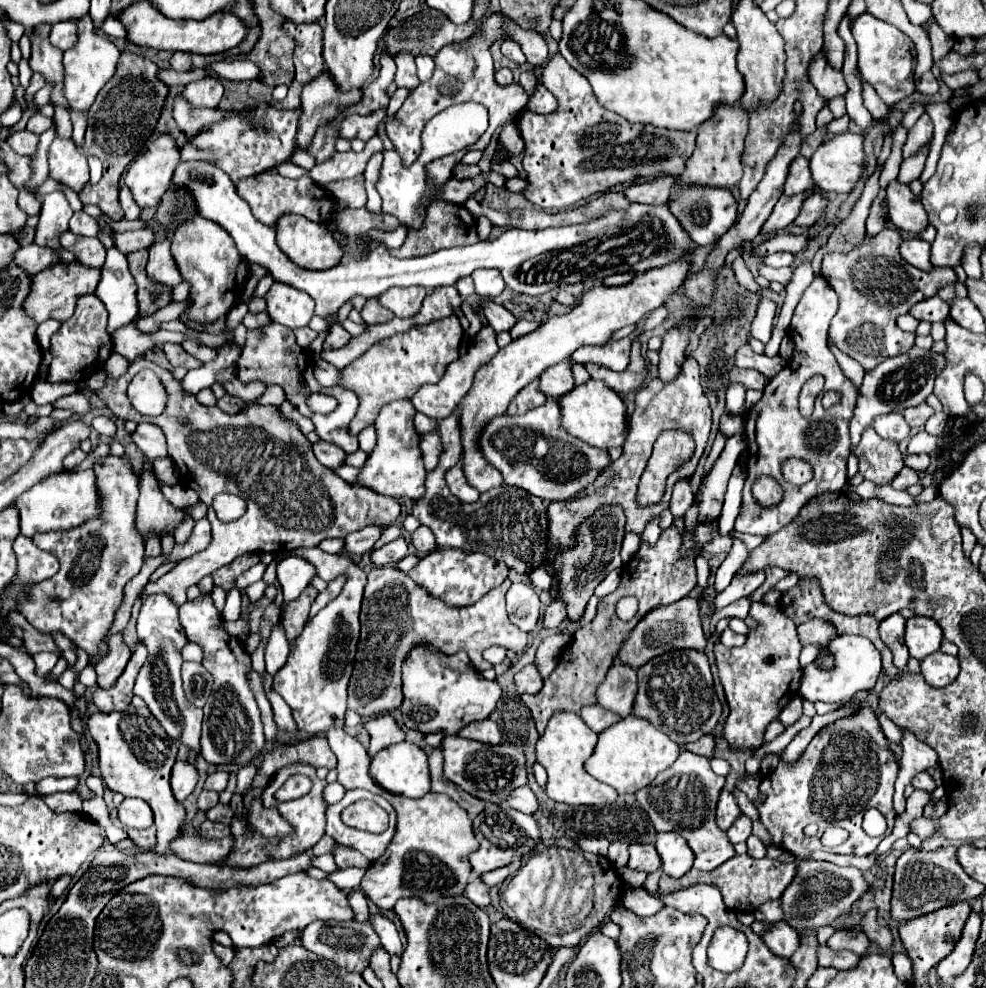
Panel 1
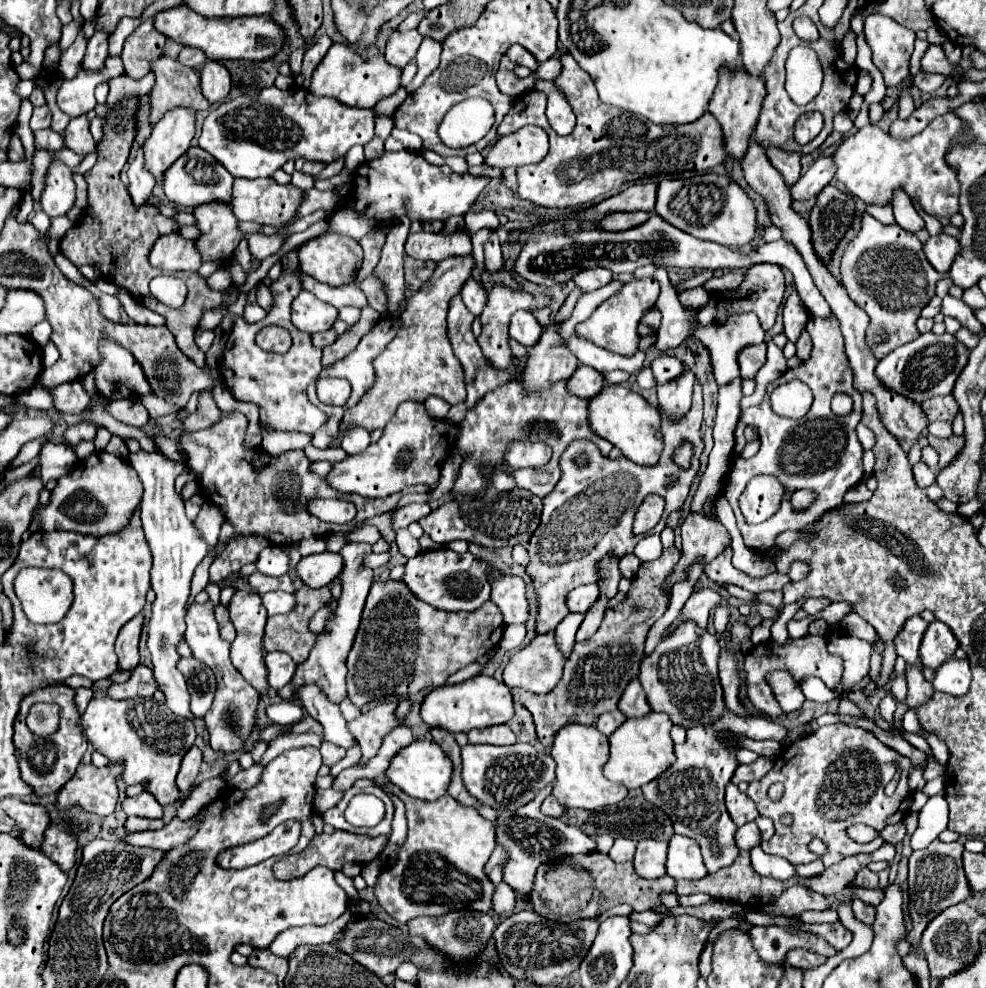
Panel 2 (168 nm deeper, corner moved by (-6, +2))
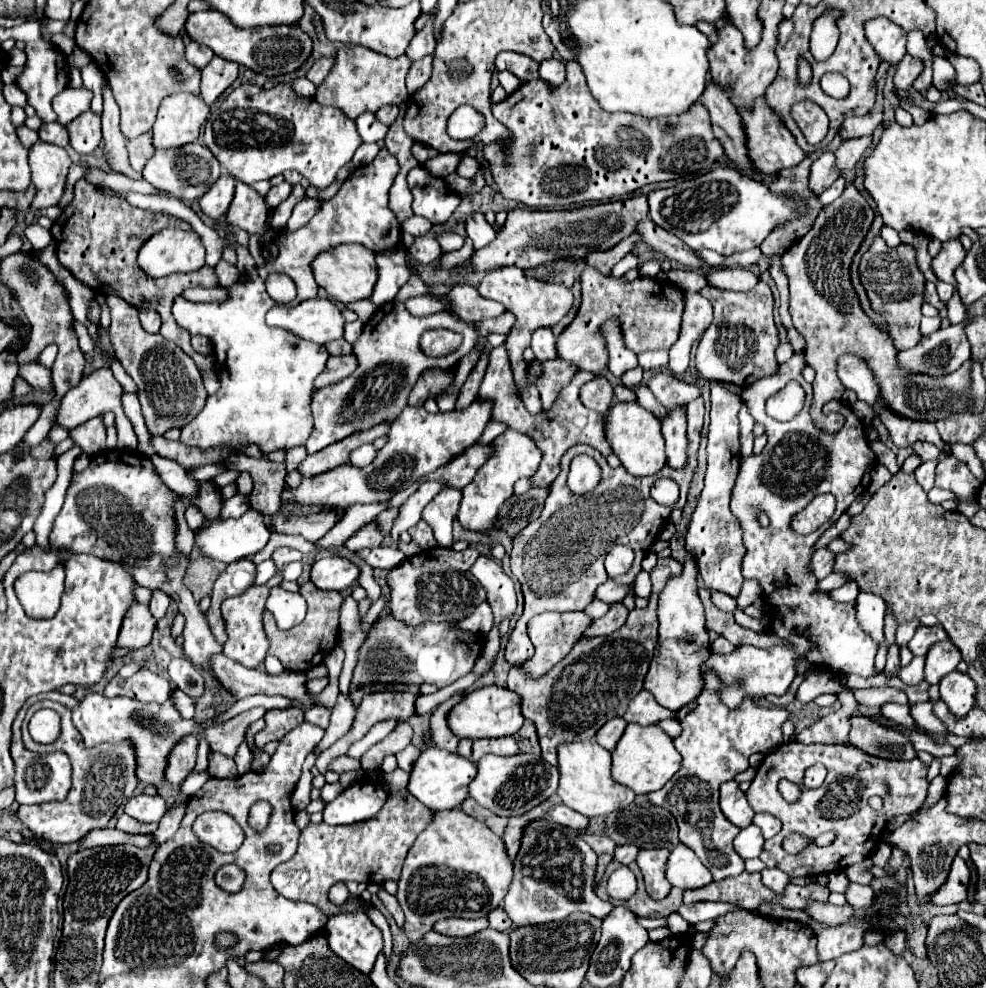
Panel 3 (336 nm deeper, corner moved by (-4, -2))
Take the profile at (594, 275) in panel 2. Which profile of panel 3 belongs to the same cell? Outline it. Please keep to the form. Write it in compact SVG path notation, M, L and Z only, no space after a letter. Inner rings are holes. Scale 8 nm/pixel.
M634 232L630 238L622 240L620 244L616 244L614 248L610 248L610 250L606 250L606 252L592 252L592 254L586 258L586 264L588 264L588 266L596 266L602 274L608 276L610 270L612 270L612 266L614 266L620 258L624 258L626 254L630 254L638 242L640 242L640 234Z

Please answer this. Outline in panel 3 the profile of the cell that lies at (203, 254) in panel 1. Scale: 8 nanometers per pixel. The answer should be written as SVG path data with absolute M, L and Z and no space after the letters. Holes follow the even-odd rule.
M222 174L212 186L210 190L206 192L206 196L200 198L200 208L206 216L210 218L218 218L222 214L226 214L228 206L230 206L230 200L234 196L234 186L236 186L236 180L234 176L230 174Z

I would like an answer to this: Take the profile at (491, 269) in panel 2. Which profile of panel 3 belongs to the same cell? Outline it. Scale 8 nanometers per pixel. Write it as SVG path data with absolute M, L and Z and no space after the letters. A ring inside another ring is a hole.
M478 212L470 214L464 224L466 224L466 234L468 234L468 238L474 242L474 250L480 250L480 248L488 246L488 244L496 238L494 228L486 222L484 214L478 214Z

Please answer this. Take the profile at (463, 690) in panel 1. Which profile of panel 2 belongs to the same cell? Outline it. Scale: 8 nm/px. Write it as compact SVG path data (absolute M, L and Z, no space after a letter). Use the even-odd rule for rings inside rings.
M478 674L470 680L464 680L462 684L454 686L438 686L432 690L420 708L420 716L428 726L444 728L452 734L456 732L470 732L474 728L486 728L494 724L506 724L514 714L512 706L512 694L510 688L504 682L498 682L492 676Z

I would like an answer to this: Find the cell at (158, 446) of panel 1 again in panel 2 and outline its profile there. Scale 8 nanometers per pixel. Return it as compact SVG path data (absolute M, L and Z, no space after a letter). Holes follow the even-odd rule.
M160 450L138 452L136 458L130 460L130 464L138 472L140 482L144 484L144 496L140 504L142 528L154 558L152 590L156 592L156 600L152 602L152 616L148 620L148 650L154 664L154 680L158 690L164 694L166 706L172 710L172 714L184 720L194 720L196 716L190 710L190 692L186 686L186 678L176 666L180 660L176 646L184 642L184 616L190 598L190 580L196 566L208 554L208 544L204 544L194 524L186 518L184 500L180 500L174 490L174 480L184 472L184 464L166 458Z

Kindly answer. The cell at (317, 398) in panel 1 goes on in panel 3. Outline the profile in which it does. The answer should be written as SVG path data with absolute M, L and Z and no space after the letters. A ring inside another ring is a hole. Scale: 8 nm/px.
M386 302L378 306L376 314L364 324L364 330L360 338L354 342L354 354L358 358L358 368L342 382L314 390L312 396L312 418L314 428L310 432L310 438L306 440L308 454L314 454L338 440L344 440L356 432L370 430L382 422L394 422L400 412L406 408L406 400L418 382L418 376L424 370L440 368L450 370L458 364L462 356L466 356L480 338L486 338L492 332L508 334L514 326L516 318L512 312L504 312L498 318L488 318L480 322L466 322L456 316L450 316L446 312L432 314L432 316L412 316L404 302ZM432 328L448 328L458 334L462 334L462 346L444 358L428 358L422 354L418 340L422 332ZM360 344L360 346L358 346Z

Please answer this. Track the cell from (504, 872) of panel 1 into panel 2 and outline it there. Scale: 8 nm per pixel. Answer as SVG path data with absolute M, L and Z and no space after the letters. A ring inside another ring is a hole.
M500 882L500 884L496 886L494 898L492 898L494 910L496 910L500 916L502 916L502 914L508 914L508 916L510 916L514 909L514 904L516 904L516 900L514 900L514 890L508 888L508 884Z

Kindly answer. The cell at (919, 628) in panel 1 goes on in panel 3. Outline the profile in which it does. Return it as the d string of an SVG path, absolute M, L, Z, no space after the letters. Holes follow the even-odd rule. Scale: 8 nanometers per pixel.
M950 640L942 644L934 644L934 648L926 654L926 682L938 684L946 674L956 670L960 660L962 656Z

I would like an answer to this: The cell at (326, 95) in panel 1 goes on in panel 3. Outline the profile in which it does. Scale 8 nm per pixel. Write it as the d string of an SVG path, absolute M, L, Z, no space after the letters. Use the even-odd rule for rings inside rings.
M346 44L338 50L336 66L332 68L330 76L326 76L326 80L318 86L318 92L314 98L320 104L340 108L352 120L358 118L362 112L376 112L386 104L396 104L396 106L404 104L408 100L404 80L410 70L410 64L412 62L406 54L398 56L398 58L390 58L390 56L376 54L370 48Z

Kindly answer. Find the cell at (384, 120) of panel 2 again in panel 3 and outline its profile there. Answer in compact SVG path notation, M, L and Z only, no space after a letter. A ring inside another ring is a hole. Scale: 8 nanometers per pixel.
M386 105L380 108L376 113L376 118L388 127L395 122L399 115L398 106Z

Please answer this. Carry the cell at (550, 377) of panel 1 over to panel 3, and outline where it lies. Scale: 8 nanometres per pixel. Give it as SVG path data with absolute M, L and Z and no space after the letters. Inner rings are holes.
M598 376L598 380L590 380L588 384L582 386L580 400L586 408L590 408L594 412L600 412L600 414L606 414L612 406L614 390L604 376Z

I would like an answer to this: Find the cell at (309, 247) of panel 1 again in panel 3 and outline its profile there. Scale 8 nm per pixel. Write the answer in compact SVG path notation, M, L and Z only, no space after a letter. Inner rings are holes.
M358 244L338 246L338 248L318 256L318 260L314 260L314 278L318 280L320 288L324 288L336 302L340 302L344 306L364 300L364 298L370 298L374 284L378 280L376 254Z

